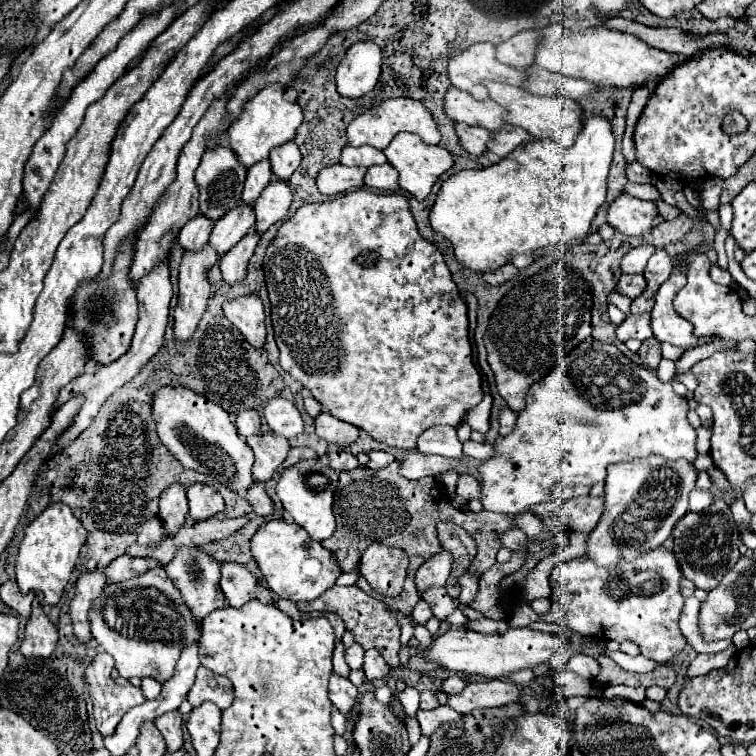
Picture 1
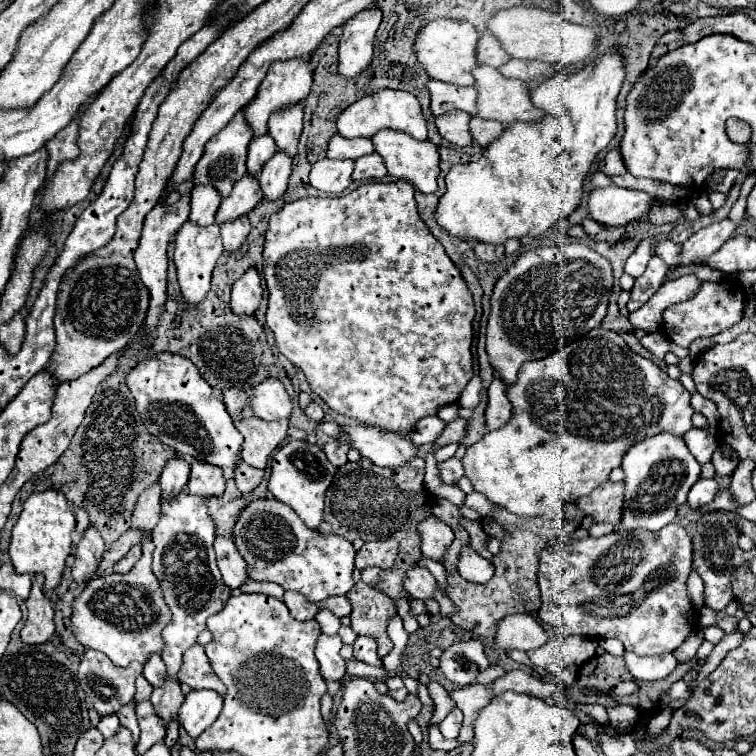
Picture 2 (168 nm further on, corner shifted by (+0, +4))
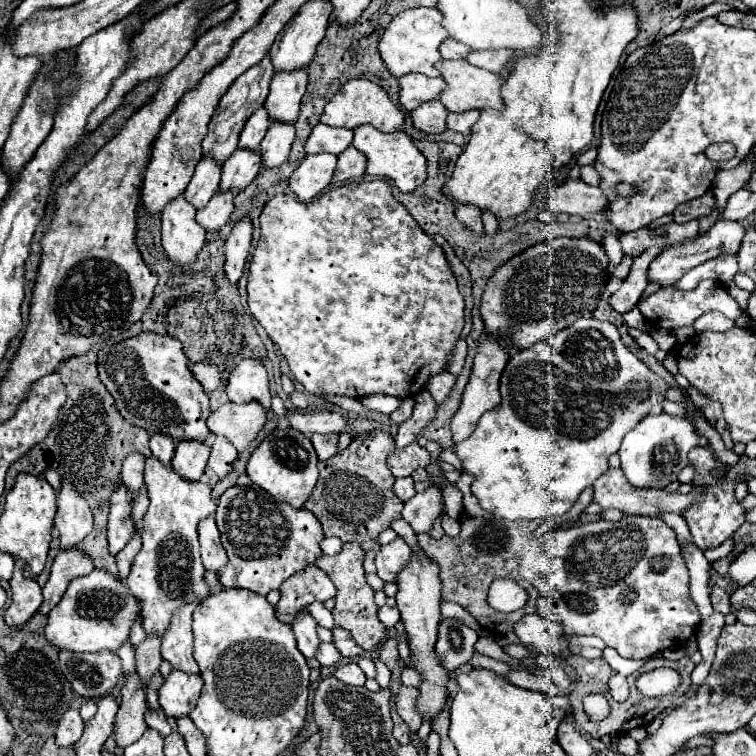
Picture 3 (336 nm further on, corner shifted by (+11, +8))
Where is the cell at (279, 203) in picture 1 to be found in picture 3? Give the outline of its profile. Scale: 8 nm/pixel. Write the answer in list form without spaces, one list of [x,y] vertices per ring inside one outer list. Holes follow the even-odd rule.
[[[270,124],[268,136],[260,144],[262,162],[266,168],[276,168],[288,160],[290,146],[294,140],[294,124]]]

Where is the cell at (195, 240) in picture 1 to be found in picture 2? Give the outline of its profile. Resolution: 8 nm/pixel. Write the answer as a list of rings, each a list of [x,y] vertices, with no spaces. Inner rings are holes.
[[[195,186],[191,190],[191,214],[189,220],[199,226],[209,226],[215,222],[215,212],[221,204],[221,196],[211,186]]]

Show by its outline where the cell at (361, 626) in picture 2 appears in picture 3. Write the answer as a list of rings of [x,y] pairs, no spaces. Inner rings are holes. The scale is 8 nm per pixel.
[[[350,542],[350,544],[342,546],[340,554],[336,554],[336,556],[320,556],[320,560],[316,560],[316,564],[332,578],[332,582],[336,586],[338,602],[336,602],[336,606],[332,610],[336,626],[346,628],[360,648],[372,650],[374,646],[378,646],[382,640],[388,638],[388,630],[376,616],[378,606],[372,602],[374,590],[368,586],[368,582],[364,578],[362,560],[364,560],[364,552],[360,550],[358,544]]]

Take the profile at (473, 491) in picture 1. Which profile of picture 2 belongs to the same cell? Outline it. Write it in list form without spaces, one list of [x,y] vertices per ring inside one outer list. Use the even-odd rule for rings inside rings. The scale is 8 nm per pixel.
[[[449,458],[439,464],[439,472],[445,484],[457,484],[463,478],[463,466],[457,458]]]

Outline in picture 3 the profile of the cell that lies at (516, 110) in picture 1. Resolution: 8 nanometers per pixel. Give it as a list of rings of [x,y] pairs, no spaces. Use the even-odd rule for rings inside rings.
[[[440,60],[436,62],[436,70],[440,70],[440,76],[446,82],[444,92],[440,92],[438,100],[448,108],[448,112],[466,112],[472,108],[502,108],[502,100],[500,100],[500,86],[502,80],[498,74],[484,70],[484,68],[476,68],[466,60]]]

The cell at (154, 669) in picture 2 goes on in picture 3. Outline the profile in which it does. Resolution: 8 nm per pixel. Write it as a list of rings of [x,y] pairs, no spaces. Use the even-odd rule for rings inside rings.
[[[138,604],[138,616],[136,616],[134,624],[132,624],[132,634],[130,634],[130,640],[132,640],[134,648],[140,644],[140,640],[144,640],[144,636],[146,636],[146,632],[142,628],[142,616],[140,616],[140,604]]]

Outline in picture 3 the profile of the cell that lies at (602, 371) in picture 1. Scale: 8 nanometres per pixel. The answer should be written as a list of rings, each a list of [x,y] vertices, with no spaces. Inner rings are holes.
[[[580,318],[546,340],[518,350],[502,372],[500,406],[484,412],[472,436],[454,446],[464,470],[476,476],[472,494],[486,512],[506,520],[542,520],[566,514],[582,490],[608,470],[608,458],[618,452],[622,438],[644,416],[662,412],[666,388],[668,384],[622,344],[612,322]]]

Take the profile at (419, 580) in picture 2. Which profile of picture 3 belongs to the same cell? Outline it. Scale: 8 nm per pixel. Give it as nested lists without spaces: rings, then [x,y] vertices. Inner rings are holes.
[[[396,536],[390,544],[382,546],[376,554],[376,568],[378,576],[384,582],[394,582],[398,572],[404,568],[404,564],[410,560],[410,546],[402,536]]]

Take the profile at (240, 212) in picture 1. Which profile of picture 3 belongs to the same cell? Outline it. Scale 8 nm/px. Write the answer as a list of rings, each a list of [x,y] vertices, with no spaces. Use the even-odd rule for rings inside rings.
[[[238,148],[224,164],[222,164],[222,180],[220,190],[242,190],[246,188],[256,174],[260,172],[260,152],[248,152]]]

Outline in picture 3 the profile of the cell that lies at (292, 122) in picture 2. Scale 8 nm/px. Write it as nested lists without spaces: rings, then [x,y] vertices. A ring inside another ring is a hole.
[[[300,68],[300,72],[276,72],[270,84],[270,94],[266,98],[266,110],[270,112],[270,120],[280,120],[280,122],[294,122],[300,112],[300,100],[306,92],[308,86],[308,70]]]

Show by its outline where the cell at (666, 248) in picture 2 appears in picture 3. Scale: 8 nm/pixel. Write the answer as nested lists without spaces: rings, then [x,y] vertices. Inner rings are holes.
[[[718,220],[706,234],[700,234],[692,240],[684,240],[678,246],[670,246],[660,256],[656,256],[654,262],[648,268],[648,282],[658,284],[660,288],[670,286],[676,280],[680,280],[680,276],[684,276],[684,272],[696,268],[698,264],[702,264],[706,260],[712,260],[712,258],[718,258],[718,256],[738,252],[740,242],[742,242],[742,224],[736,222],[736,220]]]

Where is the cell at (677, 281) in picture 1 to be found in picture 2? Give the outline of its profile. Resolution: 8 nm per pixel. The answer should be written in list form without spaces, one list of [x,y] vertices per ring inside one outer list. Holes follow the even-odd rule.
[[[725,218],[721,222],[715,222],[715,224],[699,230],[687,242],[681,244],[681,256],[679,256],[681,258],[681,264],[669,266],[669,272],[677,270],[677,268],[691,266],[691,264],[695,264],[695,260],[701,260],[701,258],[711,256],[715,250],[721,248],[721,244],[725,240],[731,238],[733,232],[735,232],[735,224],[729,218]]]

